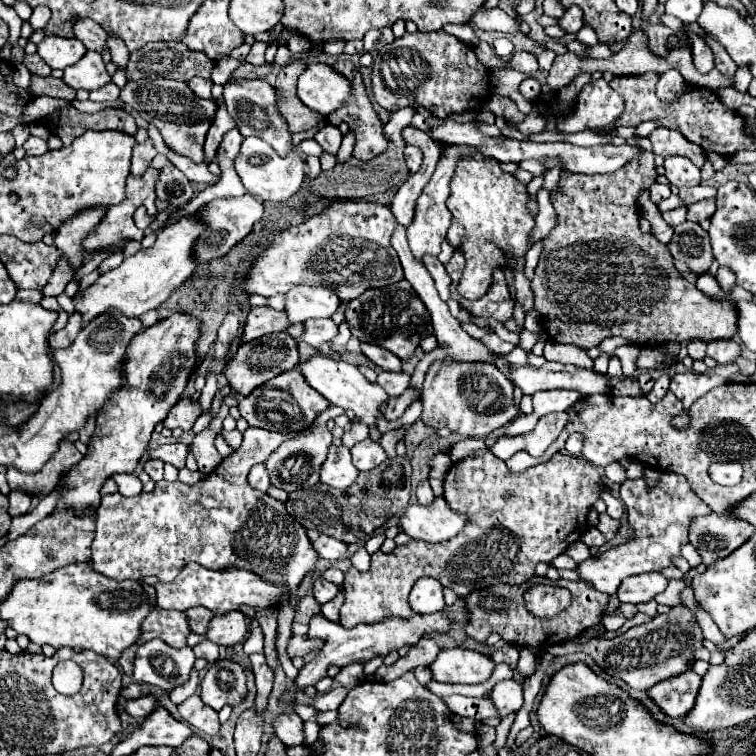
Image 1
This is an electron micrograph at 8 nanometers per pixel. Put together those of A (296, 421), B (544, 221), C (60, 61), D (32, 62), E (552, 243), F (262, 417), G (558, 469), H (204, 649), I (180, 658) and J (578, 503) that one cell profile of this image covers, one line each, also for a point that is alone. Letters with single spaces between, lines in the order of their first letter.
A F
B
C
D
E
G J
H
I

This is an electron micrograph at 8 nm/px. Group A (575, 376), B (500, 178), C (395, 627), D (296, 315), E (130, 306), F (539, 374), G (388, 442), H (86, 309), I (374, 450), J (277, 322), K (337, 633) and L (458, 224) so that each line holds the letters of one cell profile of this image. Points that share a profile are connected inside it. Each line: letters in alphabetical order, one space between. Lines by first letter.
A F
B L
C K
D
E H
G
I
J

